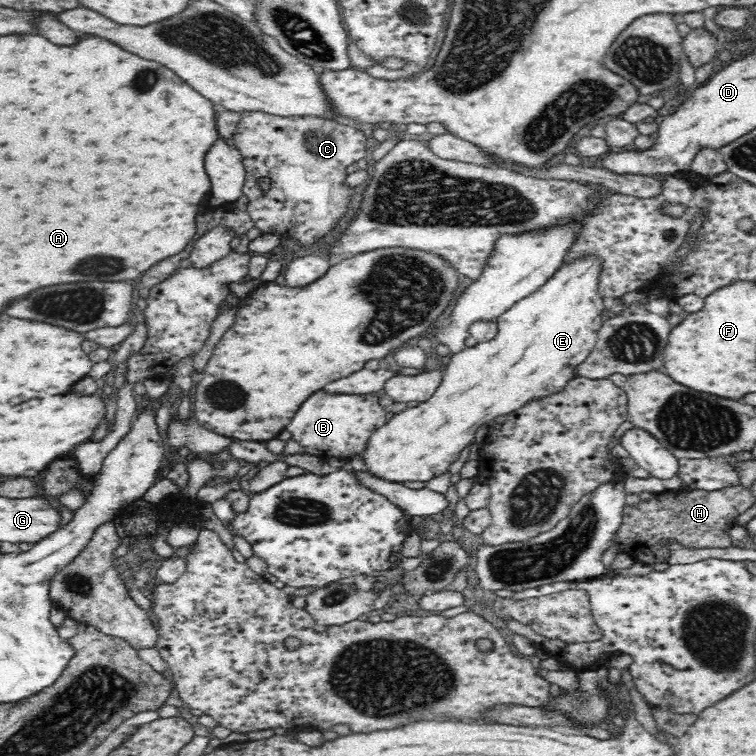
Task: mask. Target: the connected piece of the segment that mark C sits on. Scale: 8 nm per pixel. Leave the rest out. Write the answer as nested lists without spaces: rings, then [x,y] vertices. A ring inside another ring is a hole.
[[[244,110],[240,113],[239,124],[232,136],[236,149],[243,157],[243,165],[245,166],[246,182],[244,184],[243,196],[248,198],[246,209],[253,220],[254,226],[258,228],[261,234],[268,234],[268,231],[278,230],[283,237],[294,238],[303,244],[303,246],[313,245],[319,242],[319,239],[326,236],[334,226],[339,222],[348,209],[350,200],[353,196],[353,189],[345,185],[345,179],[349,175],[346,173],[348,165],[354,165],[357,161],[364,159],[366,156],[367,142],[370,142],[364,136],[364,132],[359,130],[358,126],[351,122],[343,120],[328,120],[327,118],[320,118],[319,116],[278,116],[277,114],[270,114],[269,112],[262,112],[261,110]],[[260,178],[270,178],[270,190],[262,192],[257,182]]]

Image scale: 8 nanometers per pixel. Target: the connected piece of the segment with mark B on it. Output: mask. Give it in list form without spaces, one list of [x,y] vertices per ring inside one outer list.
[[[322,389],[301,404],[285,430],[291,432],[291,438],[302,446],[303,452],[326,460],[330,457],[346,460],[348,456],[366,450],[373,432],[387,423],[386,414],[373,393],[350,394]]]

